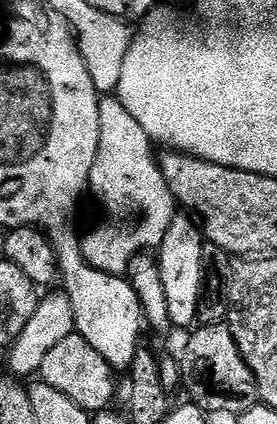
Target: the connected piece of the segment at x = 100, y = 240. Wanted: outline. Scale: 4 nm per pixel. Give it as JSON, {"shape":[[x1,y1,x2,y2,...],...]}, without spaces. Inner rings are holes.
{"shape":[[104,95,99,101,99,159,91,171,89,192,90,195,95,195,96,202,103,207,107,217,88,236,86,234,82,237,84,258,98,269,112,274,122,273,134,256,162,245,163,235,177,214,176,198,159,169,159,160,154,150,156,151,149,134,141,130,141,122,137,122,137,118,133,118,133,114,129,114,129,110,125,110,123,103,114,95]]}

